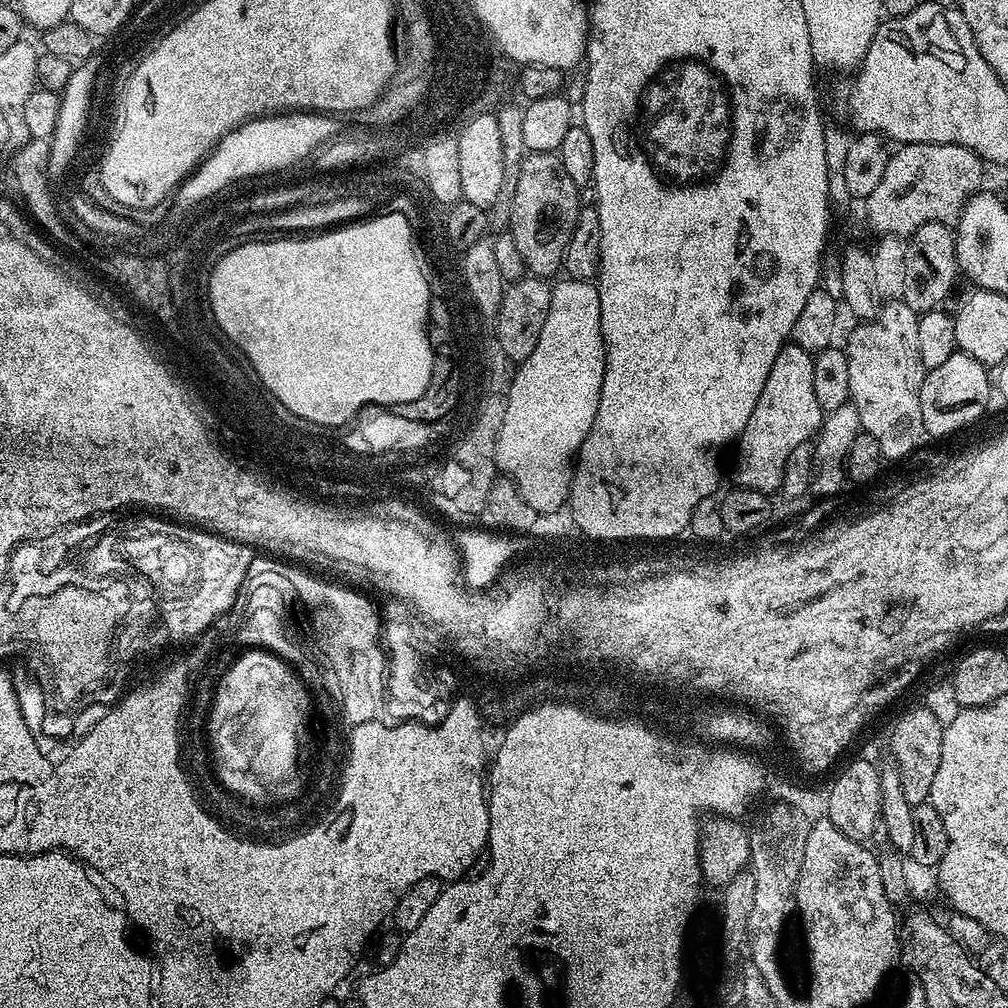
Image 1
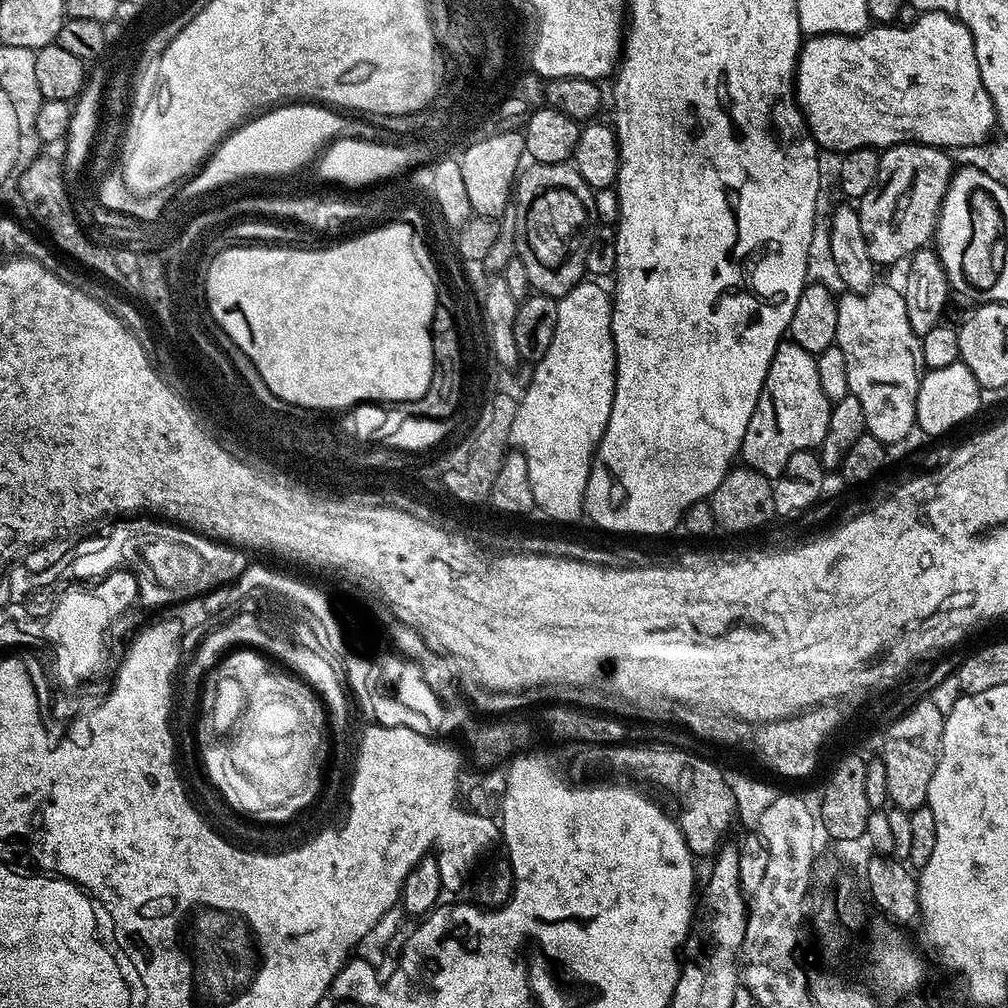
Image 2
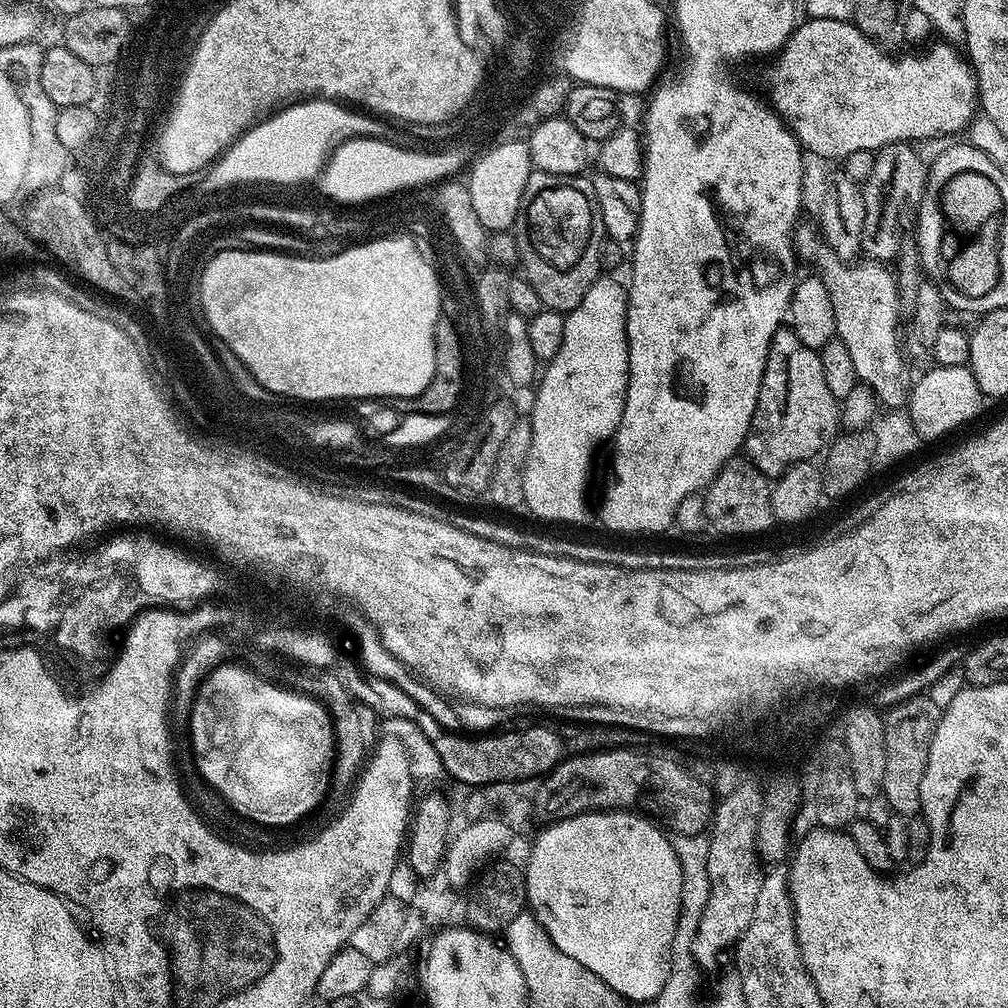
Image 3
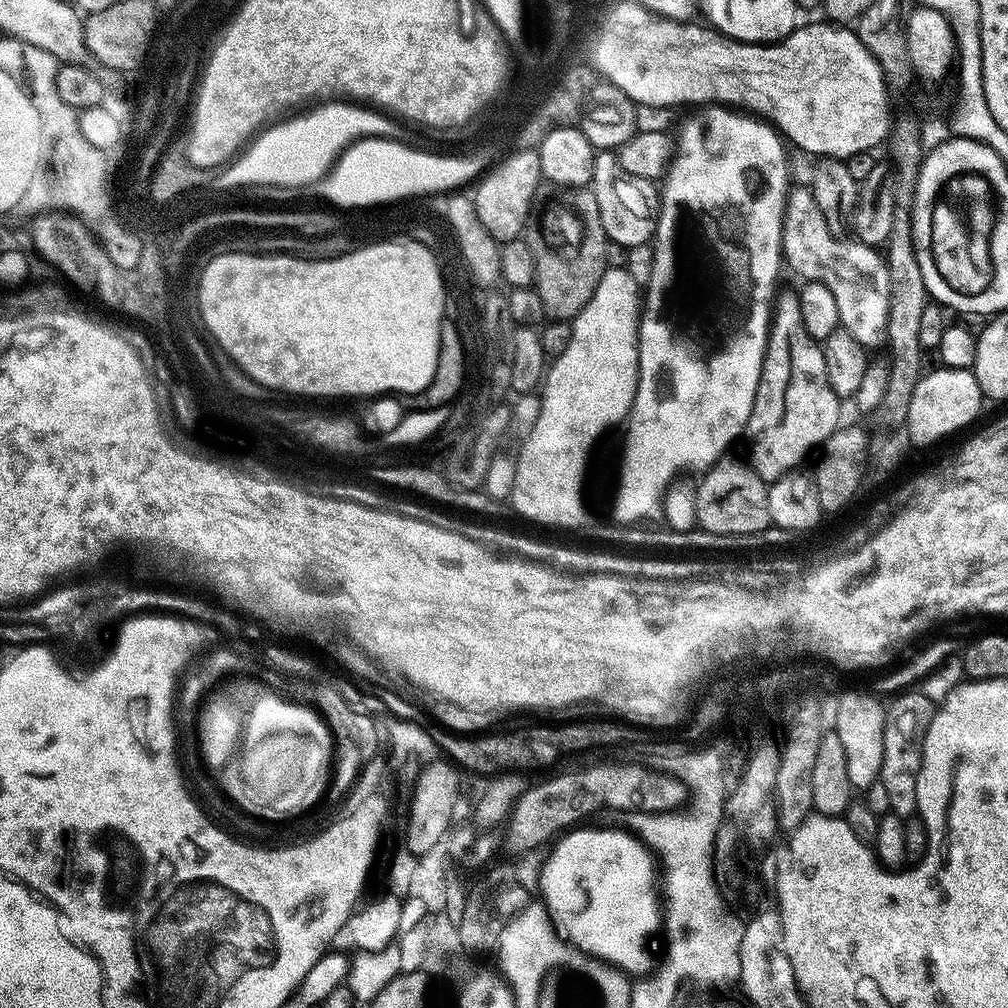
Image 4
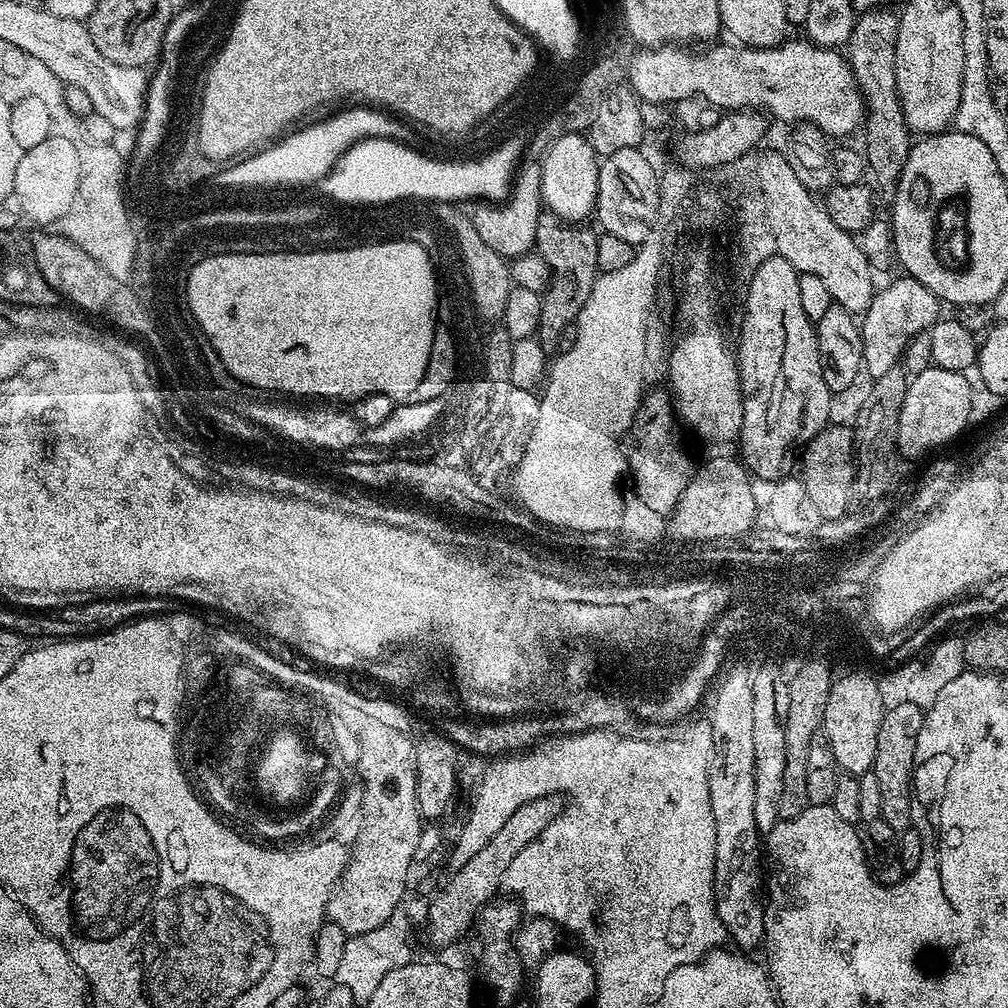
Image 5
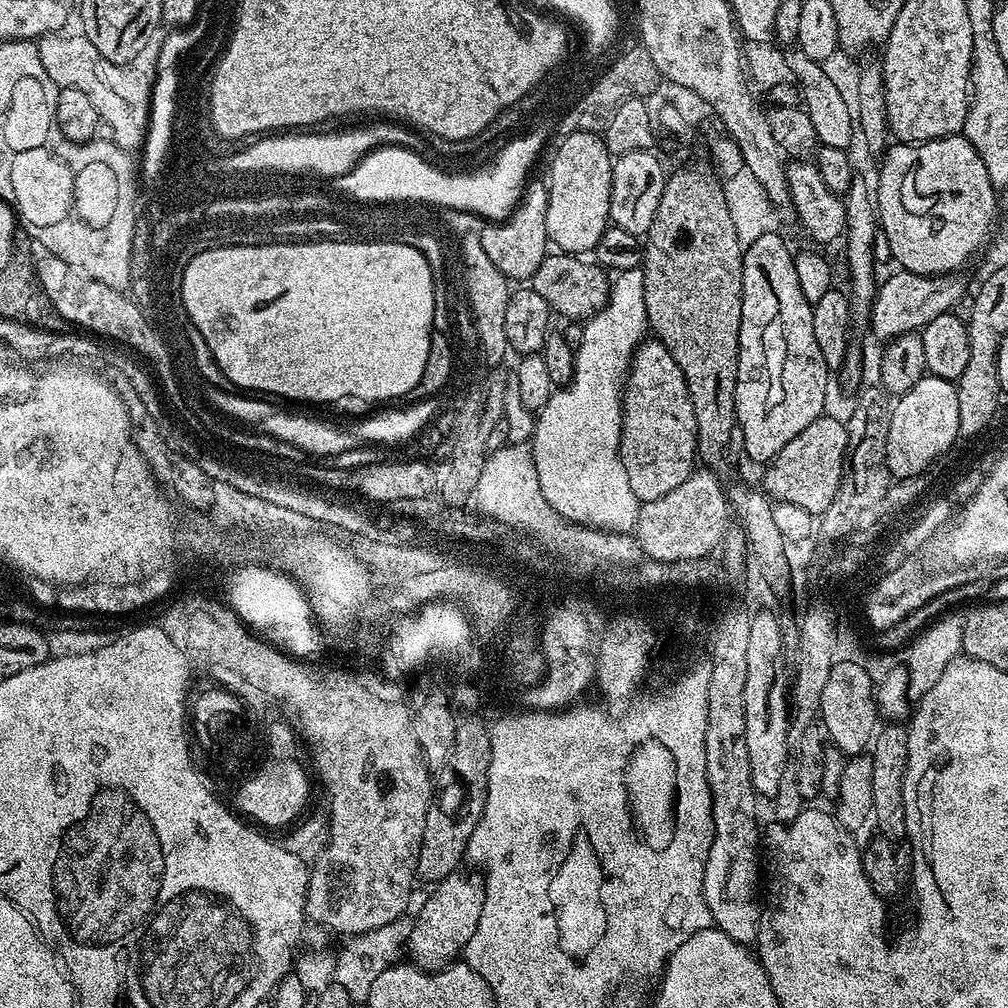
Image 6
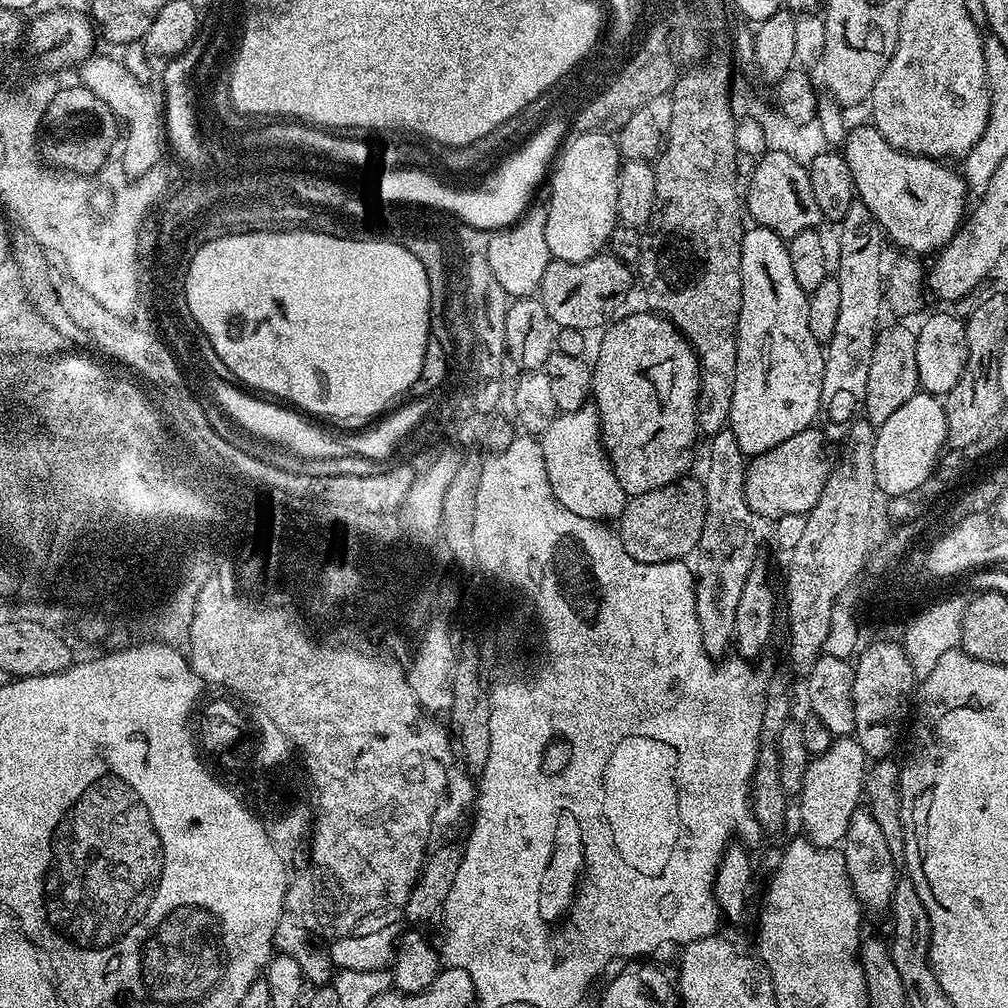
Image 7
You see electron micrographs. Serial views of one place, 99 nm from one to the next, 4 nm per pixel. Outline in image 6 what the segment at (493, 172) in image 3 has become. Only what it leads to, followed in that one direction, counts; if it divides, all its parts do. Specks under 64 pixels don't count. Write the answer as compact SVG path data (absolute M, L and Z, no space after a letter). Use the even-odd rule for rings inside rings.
M533 179L524 189L523 197L515 212L508 219L489 223L480 231L480 245L490 257L490 262L498 266L503 276L512 282L531 281L534 270L542 266L550 252L550 241L546 228L546 206L548 205L548 185L543 179Z

